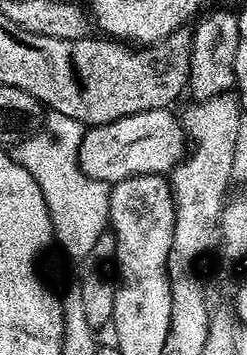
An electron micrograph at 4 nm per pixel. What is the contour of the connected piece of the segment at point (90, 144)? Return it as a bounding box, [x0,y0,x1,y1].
[78,109,188,184]

